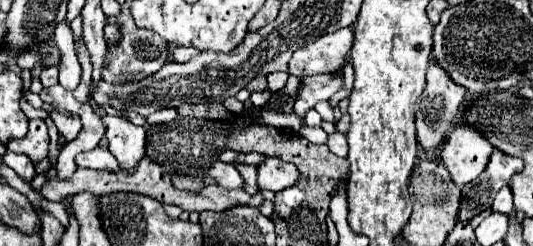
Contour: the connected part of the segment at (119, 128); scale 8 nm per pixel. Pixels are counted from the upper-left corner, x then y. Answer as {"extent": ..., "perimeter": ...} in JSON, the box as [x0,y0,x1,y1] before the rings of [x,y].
{"extent":[90,103,146,169],"perimeter":[[[90,103],[90,105],[96,107],[96,111],[100,111],[104,115],[104,125],[108,127],[106,129],[106,137],[110,141],[108,149],[118,159],[120,167],[124,167],[124,169],[136,167],[136,163],[140,163],[140,159],[144,157],[146,129],[132,125],[124,117],[106,115],[102,111],[102,107],[96,105],[96,103]]]}

